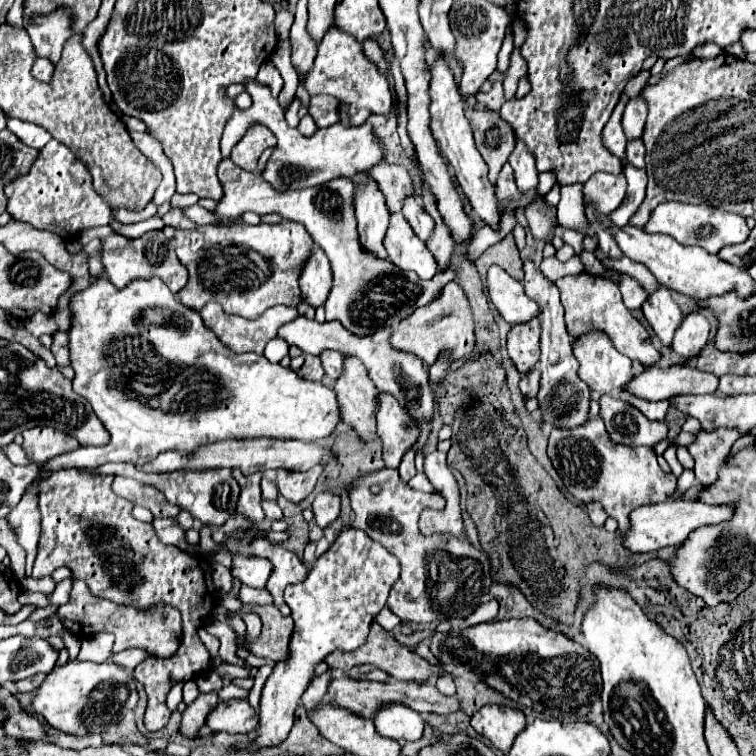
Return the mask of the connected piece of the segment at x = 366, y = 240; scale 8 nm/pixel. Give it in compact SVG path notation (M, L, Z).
M358 173L354 177L356 187L356 221L358 221L358 241L360 247L370 251L378 259L388 259L388 253L384 249L384 231L388 229L388 209L384 195L380 189L370 181L368 185L362 185L364 173Z

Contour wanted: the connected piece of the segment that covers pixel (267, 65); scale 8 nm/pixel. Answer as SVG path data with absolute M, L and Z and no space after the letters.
M268 59L268 61L264 61L264 65L260 65L260 71L258 71L258 75L256 75L256 81L260 81L260 83L264 83L264 85L268 85L270 89L272 89L272 95L274 97L278 97L278 93L282 91L282 77L280 77L280 73L278 73L278 69L274 67L274 63Z

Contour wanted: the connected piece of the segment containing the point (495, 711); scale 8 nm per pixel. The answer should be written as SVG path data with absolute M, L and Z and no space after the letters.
M486 705L472 717L472 727L478 735L492 741L500 751L508 751L520 731L526 729L524 713L512 707Z

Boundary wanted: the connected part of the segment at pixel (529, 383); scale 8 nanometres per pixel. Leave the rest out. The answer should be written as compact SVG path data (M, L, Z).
M532 369L528 375L522 375L522 379L520 379L520 391L522 391L524 399L536 397L538 385L540 385L540 371L538 369Z

